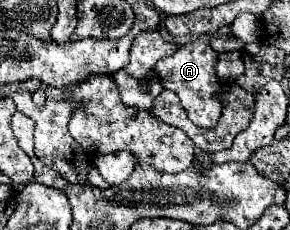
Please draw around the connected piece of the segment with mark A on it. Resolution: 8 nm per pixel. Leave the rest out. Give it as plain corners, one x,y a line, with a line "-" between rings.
195,40
195,42
185,44
173,56
159,62
159,66
155,68
155,70
159,70
159,76
163,78
165,88
179,94
181,104
183,104
189,120
205,130
215,128
221,116
221,104
217,102
215,94
219,92
223,82
215,74
215,68
213,68
215,58
217,58
217,52
211,50
207,40

